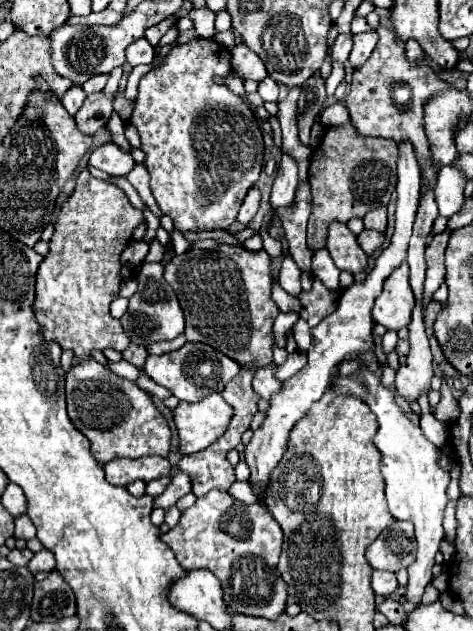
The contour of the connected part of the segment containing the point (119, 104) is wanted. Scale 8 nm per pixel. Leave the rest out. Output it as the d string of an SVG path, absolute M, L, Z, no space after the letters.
M116 94L116 98L114 98L114 110L120 114L120 118L122 118L124 122L128 122L128 118L130 118L130 114L132 114L132 104L126 104L124 96L122 96L122 94Z

